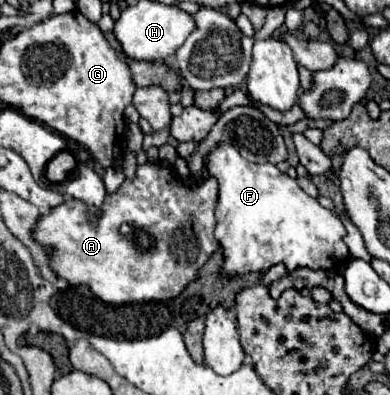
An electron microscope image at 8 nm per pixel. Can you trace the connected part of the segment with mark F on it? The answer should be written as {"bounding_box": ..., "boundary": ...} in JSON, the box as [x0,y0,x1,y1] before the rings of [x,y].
{"bounding_box":[205,145,351,275],"boundary":[[[219,145],[215,151],[211,151],[205,157],[205,165],[209,169],[209,175],[213,175],[219,181],[219,201],[215,209],[217,227],[215,237],[223,245],[225,261],[223,261],[223,273],[225,275],[243,275],[251,271],[267,271],[271,265],[285,263],[289,271],[297,267],[309,267],[309,269],[331,269],[333,265],[347,261],[351,257],[343,237],[347,235],[347,229],[341,221],[341,217],[333,209],[325,209],[317,197],[307,195],[293,177],[287,173],[281,173],[273,163],[251,163],[245,157],[239,155],[239,151],[231,145]]]}

